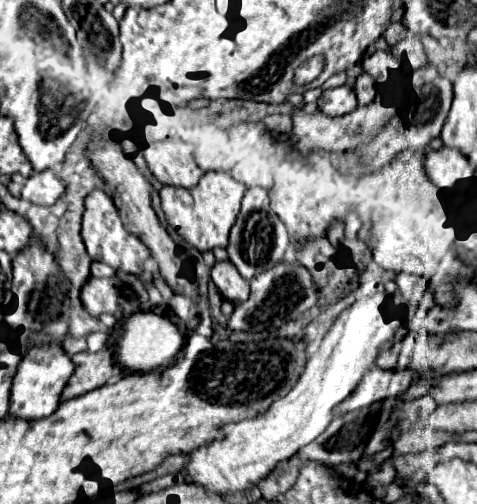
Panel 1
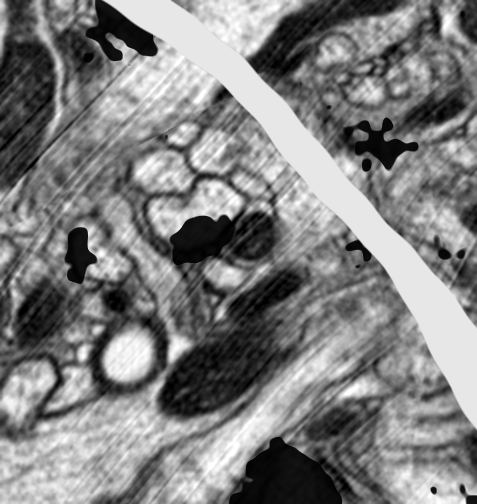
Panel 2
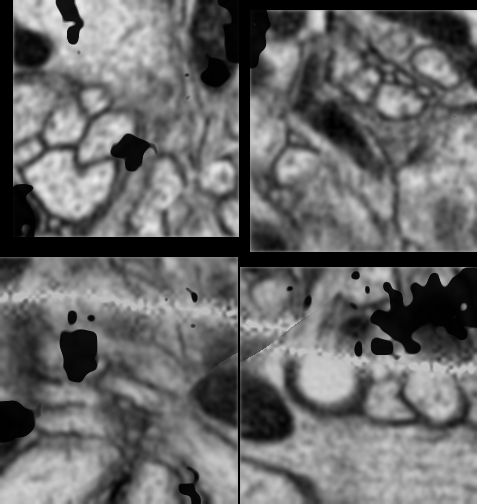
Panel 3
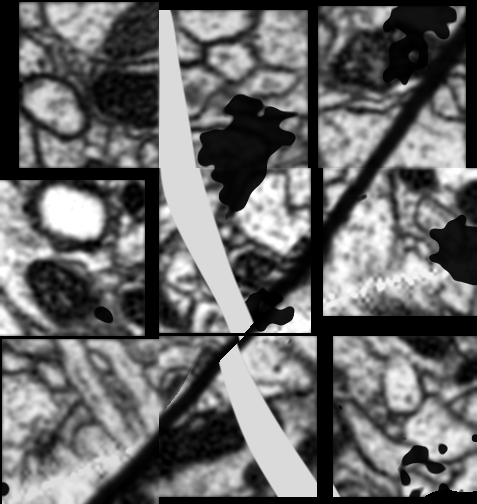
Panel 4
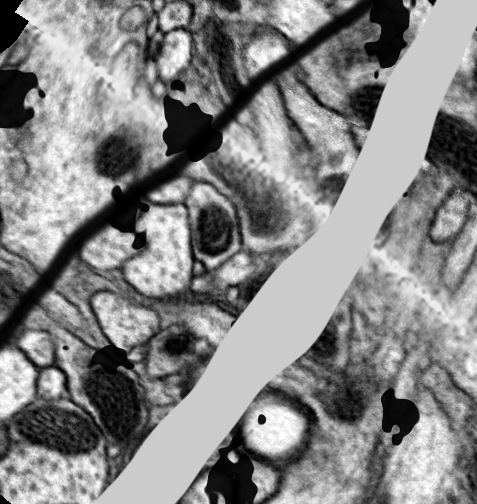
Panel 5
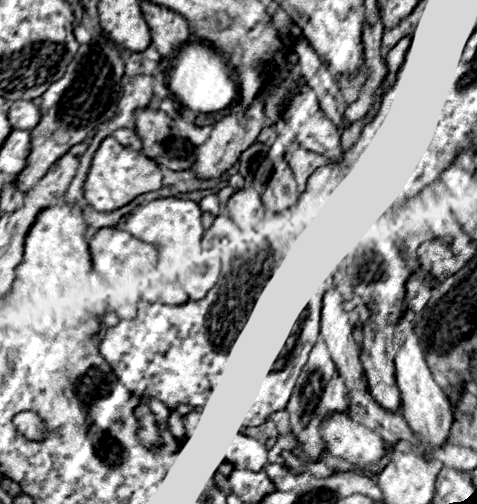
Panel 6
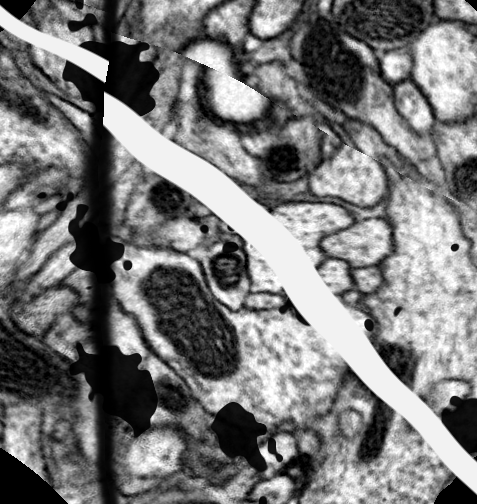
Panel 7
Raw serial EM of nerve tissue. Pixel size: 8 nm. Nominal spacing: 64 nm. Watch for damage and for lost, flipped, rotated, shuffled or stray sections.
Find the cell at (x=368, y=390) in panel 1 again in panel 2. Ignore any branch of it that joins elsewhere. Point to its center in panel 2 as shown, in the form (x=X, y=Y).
(x=363, y=385)

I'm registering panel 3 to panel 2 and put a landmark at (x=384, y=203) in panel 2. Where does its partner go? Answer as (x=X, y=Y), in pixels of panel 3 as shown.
(x=378, y=226)

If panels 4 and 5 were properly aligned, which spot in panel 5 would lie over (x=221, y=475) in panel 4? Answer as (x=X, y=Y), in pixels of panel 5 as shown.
(x=457, y=106)

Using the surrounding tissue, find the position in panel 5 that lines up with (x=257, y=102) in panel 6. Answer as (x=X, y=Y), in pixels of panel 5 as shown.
(x=329, y=407)

